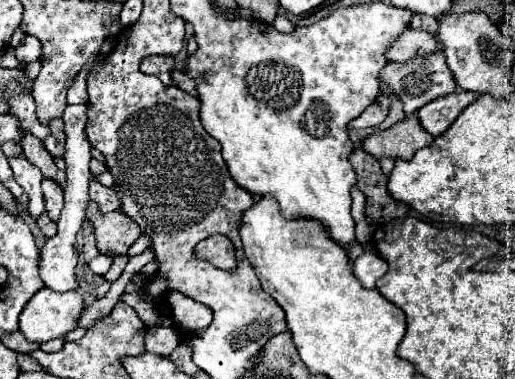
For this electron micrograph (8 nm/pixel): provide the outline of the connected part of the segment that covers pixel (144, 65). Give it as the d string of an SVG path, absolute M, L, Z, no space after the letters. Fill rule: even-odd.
M148 56L140 62L140 72L156 76L164 82L164 86L170 86L172 84L172 78L170 78L172 64L174 64L172 56Z

